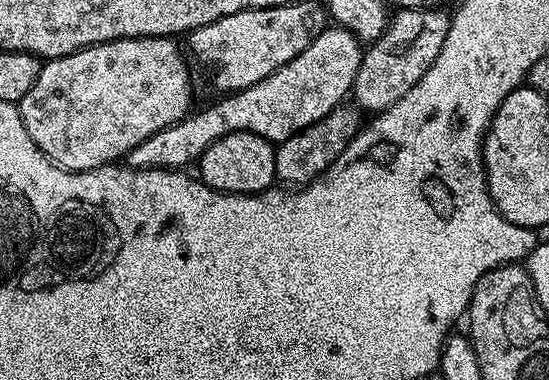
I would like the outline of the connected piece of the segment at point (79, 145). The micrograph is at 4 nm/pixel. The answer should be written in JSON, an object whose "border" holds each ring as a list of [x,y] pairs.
{"border":[[[166,36],[122,38],[79,48],[74,54],[43,63],[38,82],[18,102],[30,138],[55,164],[71,172],[89,172],[91,168],[102,168],[127,157],[128,152],[151,135],[184,119],[192,108],[188,97],[188,64],[176,44],[179,43],[175,39]]]}

